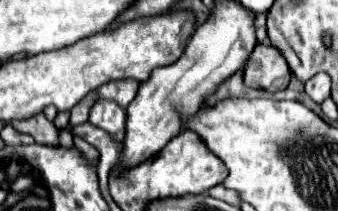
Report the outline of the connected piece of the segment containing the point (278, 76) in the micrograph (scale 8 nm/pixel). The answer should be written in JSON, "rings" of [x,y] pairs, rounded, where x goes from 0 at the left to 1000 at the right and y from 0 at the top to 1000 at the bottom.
{"rings":[[[763,204],[722,318],[719,384],[746,422],[787,422],[799,441],[834,431],[858,384],[858,318],[822,232]]]}

